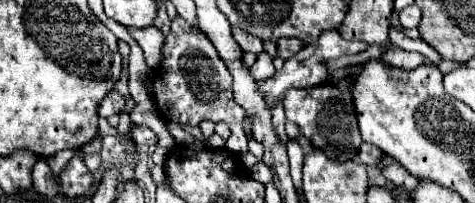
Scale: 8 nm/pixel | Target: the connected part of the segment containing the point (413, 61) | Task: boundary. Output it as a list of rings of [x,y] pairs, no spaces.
[[[389,45],[381,57],[385,64],[398,68],[411,70],[422,64],[432,63],[426,57],[417,52],[408,52],[400,47]]]

